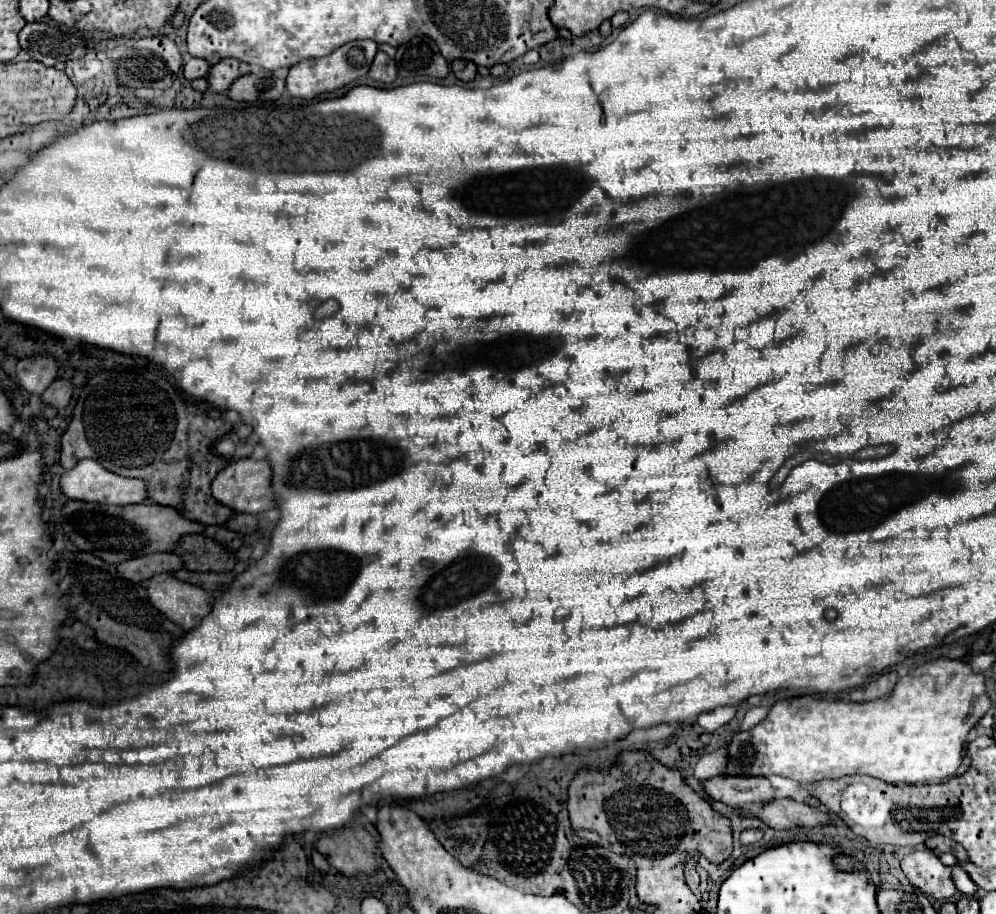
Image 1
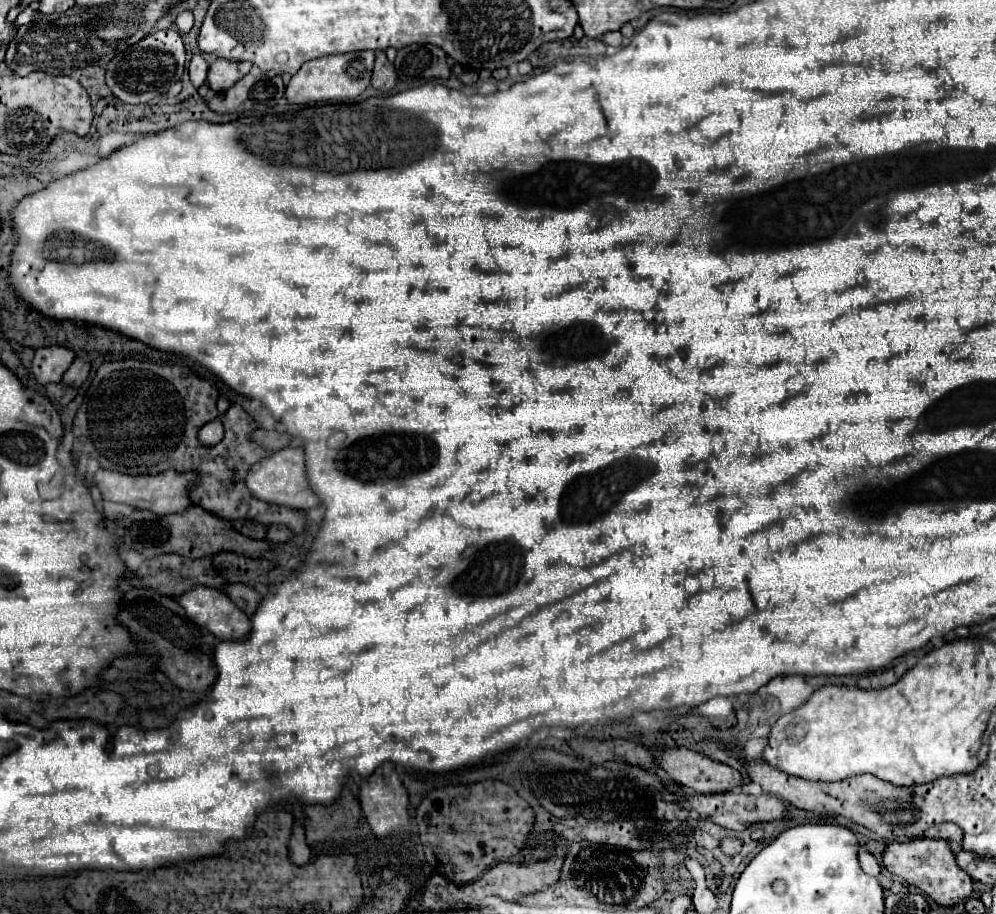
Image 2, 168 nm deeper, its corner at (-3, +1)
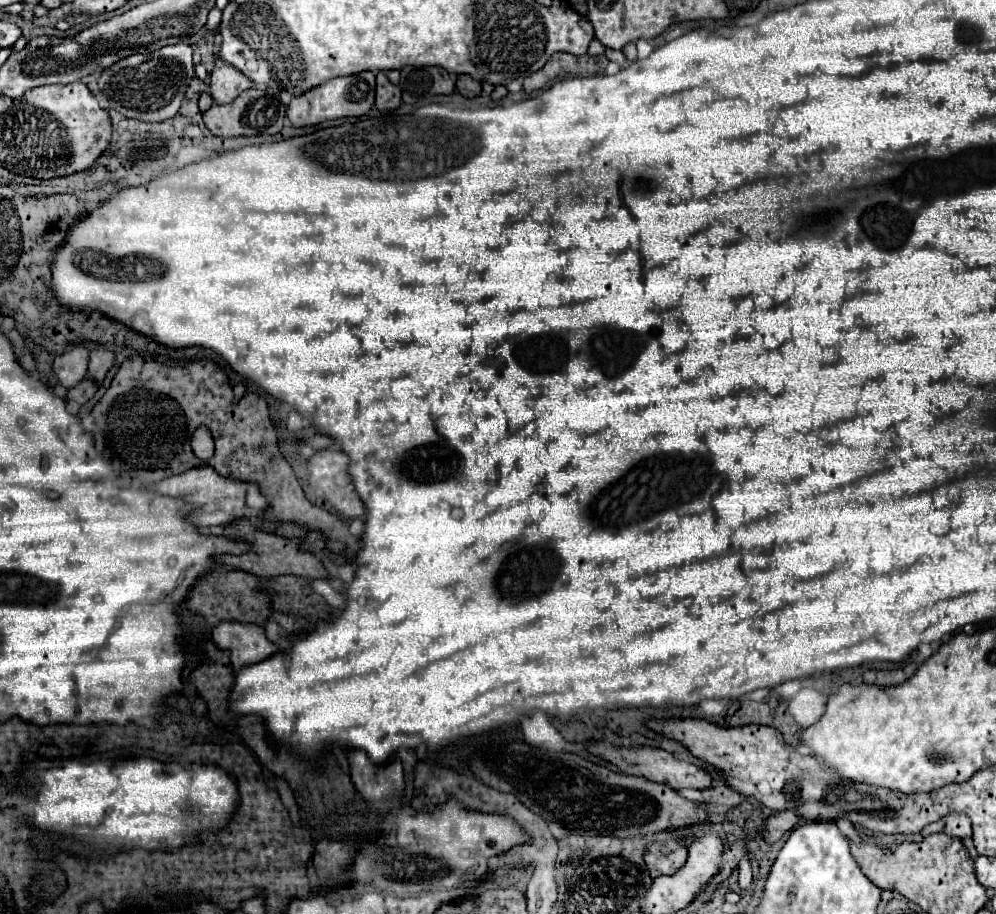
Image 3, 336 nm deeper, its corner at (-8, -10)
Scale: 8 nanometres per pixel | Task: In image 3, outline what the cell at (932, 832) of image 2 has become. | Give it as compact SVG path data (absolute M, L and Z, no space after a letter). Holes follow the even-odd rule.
M948 814L944 820L938 820L936 824L930 824L922 830L924 836L930 836L934 832L946 832L948 836L956 836L956 838L968 838L972 836L972 828L970 822L964 814Z

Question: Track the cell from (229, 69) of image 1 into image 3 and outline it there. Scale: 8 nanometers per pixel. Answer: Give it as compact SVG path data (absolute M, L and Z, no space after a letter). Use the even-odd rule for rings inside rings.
M216 62L216 68L210 74L210 94L218 104L230 104L238 94L252 86L256 84L252 84L250 78L224 62Z

